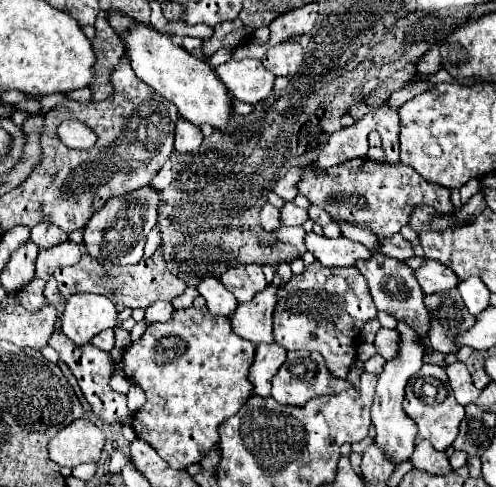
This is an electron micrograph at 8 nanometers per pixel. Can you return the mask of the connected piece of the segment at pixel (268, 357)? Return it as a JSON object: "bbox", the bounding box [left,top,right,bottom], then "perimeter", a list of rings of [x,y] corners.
{"bbox":[248,343,286,397],"perimeter":[[[278,343],[256,347],[256,357],[248,375],[250,383],[254,385],[252,389],[254,395],[270,397],[270,379],[280,369],[284,359],[286,359],[286,349],[282,349]]]}

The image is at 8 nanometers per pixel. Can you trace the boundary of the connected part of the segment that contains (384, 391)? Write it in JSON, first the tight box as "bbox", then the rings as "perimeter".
{"bbox":[372,321,424,463],"perimeter":[[[398,321],[396,331],[400,333],[400,349],[398,349],[398,355],[394,359],[384,363],[384,371],[378,375],[374,403],[372,403],[372,423],[376,427],[376,443],[378,443],[378,447],[384,453],[388,453],[394,463],[400,463],[400,461],[408,461],[410,453],[414,451],[416,425],[404,413],[402,401],[404,401],[404,389],[406,389],[408,379],[412,375],[416,375],[420,371],[420,367],[422,367],[424,347],[422,347],[420,333],[414,327],[410,327],[406,321]]]}

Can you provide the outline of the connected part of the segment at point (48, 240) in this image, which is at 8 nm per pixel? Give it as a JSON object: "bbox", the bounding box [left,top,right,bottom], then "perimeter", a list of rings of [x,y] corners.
{"bbox":[32,221,68,249],"perimeter":[[[40,221],[38,225],[32,227],[32,239],[40,249],[46,249],[50,245],[58,245],[58,243],[66,241],[68,235],[62,229],[58,229],[54,223]]]}

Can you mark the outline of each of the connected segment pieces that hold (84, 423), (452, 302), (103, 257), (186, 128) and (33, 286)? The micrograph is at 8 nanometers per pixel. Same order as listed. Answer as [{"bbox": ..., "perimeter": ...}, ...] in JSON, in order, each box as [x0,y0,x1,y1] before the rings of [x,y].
[{"bbox":[48,417,106,467],"perimeter":[[[82,417],[58,431],[50,443],[48,453],[60,467],[76,467],[80,463],[96,463],[100,459],[106,437],[96,423]]]},{"bbox":[424,289,474,353],"perimeter":[[[446,289],[424,297],[424,305],[430,315],[428,343],[440,353],[450,353],[450,337],[458,337],[464,329],[470,329],[474,315],[462,303],[458,289]]]},{"bbox":[84,185,162,265],"perimeter":[[[144,185],[130,195],[110,197],[102,209],[98,209],[86,229],[84,229],[84,245],[86,251],[102,261],[102,265],[132,265],[138,263],[144,255],[146,235],[158,221],[158,205],[162,203],[160,193],[152,185]]]},{"bbox":[174,119,204,153],"perimeter":[[[186,119],[176,121],[176,137],[174,137],[174,149],[178,153],[190,153],[196,151],[202,143],[204,135],[196,125],[190,125]]]},{"bbox":[16,277,46,311],"perimeter":[[[34,277],[30,283],[26,283],[18,293],[16,293],[16,299],[20,301],[20,305],[24,305],[26,309],[34,311],[34,309],[40,309],[44,305],[44,285],[46,281],[44,279],[38,279]]]}]

